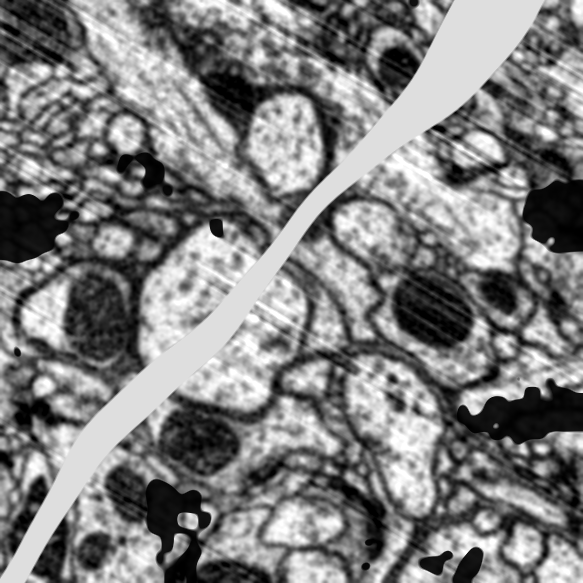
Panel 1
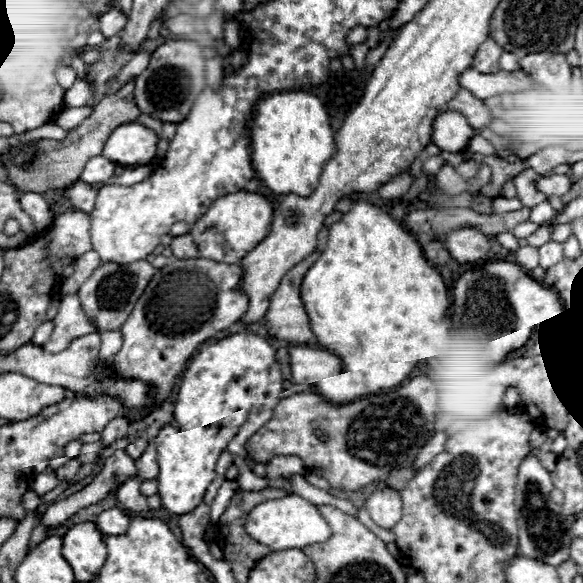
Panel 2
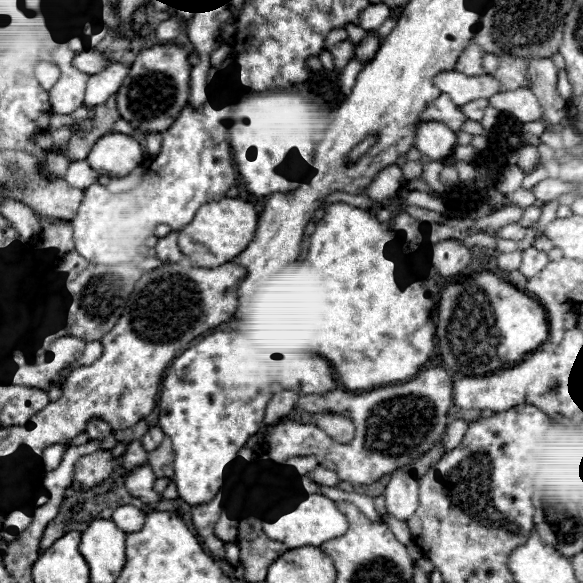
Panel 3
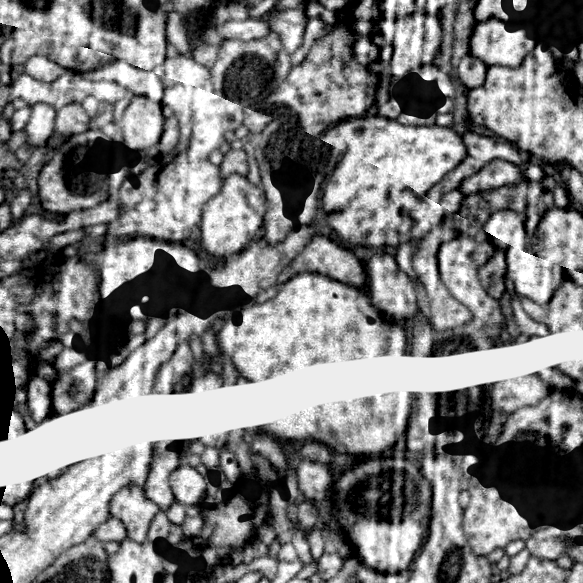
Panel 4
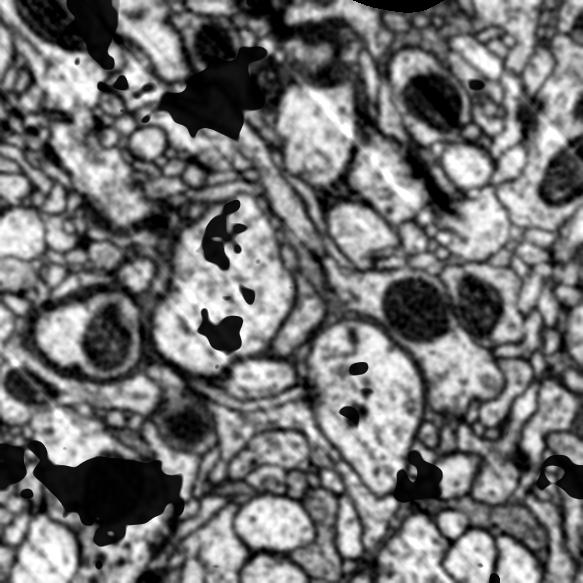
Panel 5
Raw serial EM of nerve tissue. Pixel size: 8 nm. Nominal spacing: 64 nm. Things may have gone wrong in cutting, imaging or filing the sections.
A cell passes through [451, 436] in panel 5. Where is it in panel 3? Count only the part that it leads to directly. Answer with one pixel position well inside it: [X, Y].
[135, 455]

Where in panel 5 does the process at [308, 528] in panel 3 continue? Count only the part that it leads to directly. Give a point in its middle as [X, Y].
[270, 523]

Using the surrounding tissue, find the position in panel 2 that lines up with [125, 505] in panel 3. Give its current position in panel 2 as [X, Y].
[109, 510]

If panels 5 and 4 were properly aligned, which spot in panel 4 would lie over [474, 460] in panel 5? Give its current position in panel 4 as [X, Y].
[408, 60]

